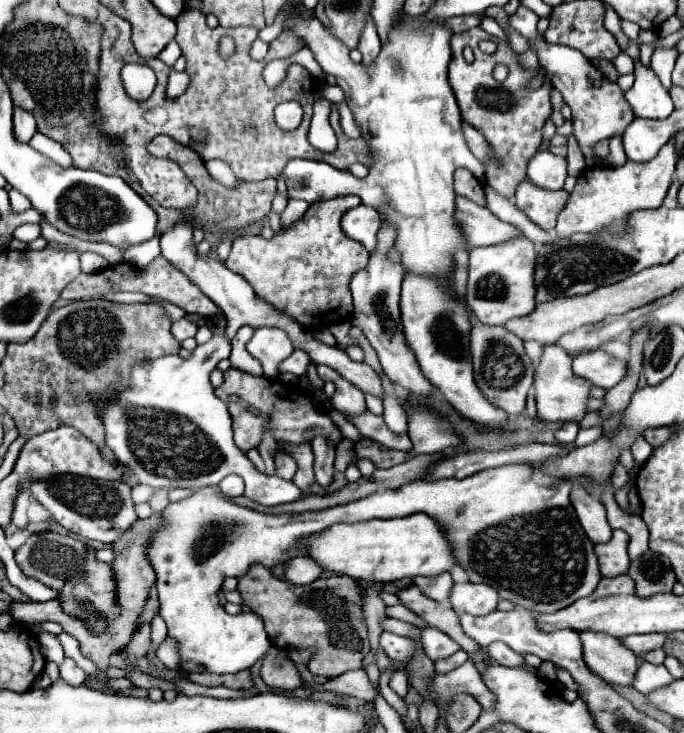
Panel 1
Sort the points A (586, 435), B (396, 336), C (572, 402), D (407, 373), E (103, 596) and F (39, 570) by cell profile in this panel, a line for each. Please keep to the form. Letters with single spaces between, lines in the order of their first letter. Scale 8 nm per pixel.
A
B D
C
E F

